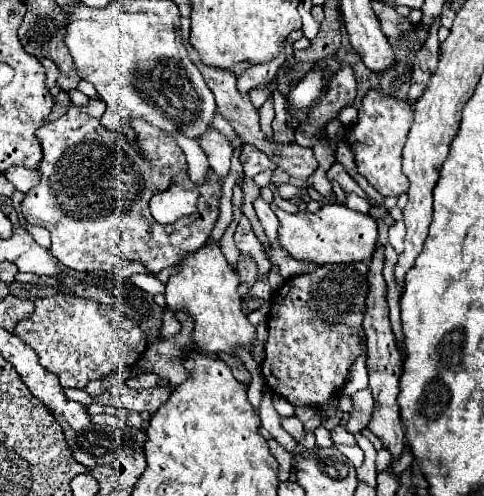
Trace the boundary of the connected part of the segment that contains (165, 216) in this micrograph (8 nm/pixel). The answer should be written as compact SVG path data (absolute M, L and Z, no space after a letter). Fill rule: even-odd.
M172 185L168 191L150 199L150 211L158 223L174 223L176 219L196 213L198 191L184 191L180 185Z

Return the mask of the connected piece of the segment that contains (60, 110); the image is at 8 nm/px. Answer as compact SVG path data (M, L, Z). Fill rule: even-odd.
M60 91L60 93L54 97L54 107L52 107L52 113L50 113L48 121L54 121L54 119L62 117L68 107L70 107L70 99L68 99L68 95L66 95L64 91Z

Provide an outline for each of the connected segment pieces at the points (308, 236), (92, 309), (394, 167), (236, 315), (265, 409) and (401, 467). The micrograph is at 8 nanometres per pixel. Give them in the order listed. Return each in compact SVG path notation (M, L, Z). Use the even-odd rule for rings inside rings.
M272 203L272 211L276 213L280 227L278 227L278 243L280 247L292 257L310 263L356 263L356 261L370 261L378 241L378 227L376 221L368 213L358 213L348 209L346 205L326 203L316 213L298 211L286 213Z
M54 295L34 301L36 311L16 325L14 335L28 343L50 373L58 375L62 387L84 389L90 381L102 379L124 365L134 365L146 349L144 331L134 319L92 299L76 295Z
M368 91L368 95L362 99L360 111L358 111L356 125L348 131L346 143L350 145L356 169L366 181L384 197L392 195L398 197L408 191L408 179L402 173L402 147L406 143L406 135L412 127L412 109L406 101L396 101L394 97L382 95L380 91Z
M206 241L198 251L186 255L178 265L178 271L170 275L166 283L166 303L172 311L188 311L194 317L194 331L192 339L196 347L204 353L218 353L226 351L232 353L234 345L244 345L250 349L256 329L242 313L242 299L236 293L238 275L232 265L224 259L216 241Z
M262 391L262 401L260 401L260 421L262 421L262 427L266 431L270 431L270 435L280 443L284 445L292 455L296 455L296 451L304 451L304 453L310 453L306 451L304 447L300 447L294 437L290 437L282 425L280 425L280 415L276 413L276 409L272 407L272 393L270 391Z
M408 445L404 447L403 453L404 454L401 455L400 459L398 459L398 461L393 463L391 468L394 470L390 470L391 474L400 475L403 471L411 467L414 457L412 453L410 453L410 449L408 449Z

